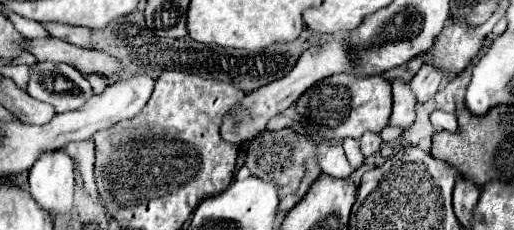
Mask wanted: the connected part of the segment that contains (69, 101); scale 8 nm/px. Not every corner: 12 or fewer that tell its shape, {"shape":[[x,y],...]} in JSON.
{"shape":[[37,62],[29,96],[79,110],[91,84],[67,64]]}

